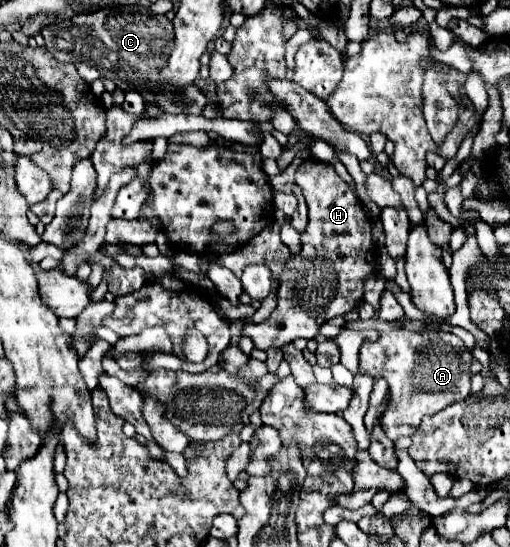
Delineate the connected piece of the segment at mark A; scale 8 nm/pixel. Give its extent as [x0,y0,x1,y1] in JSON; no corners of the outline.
[359,326,473,440]

